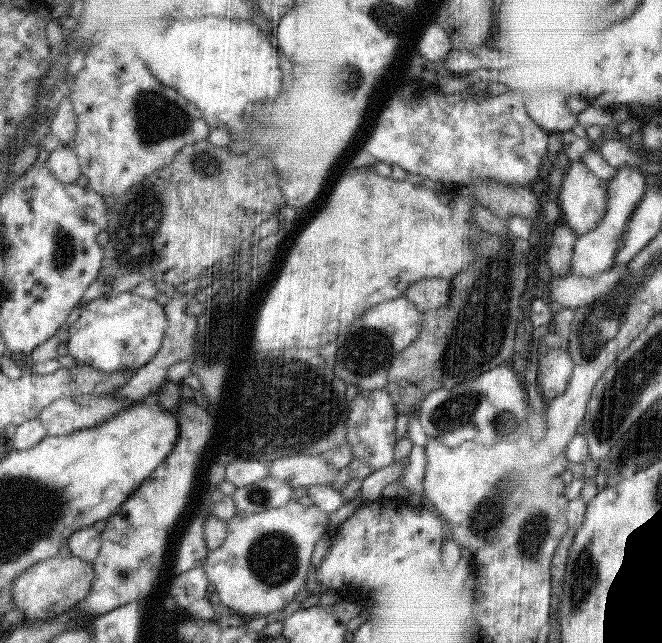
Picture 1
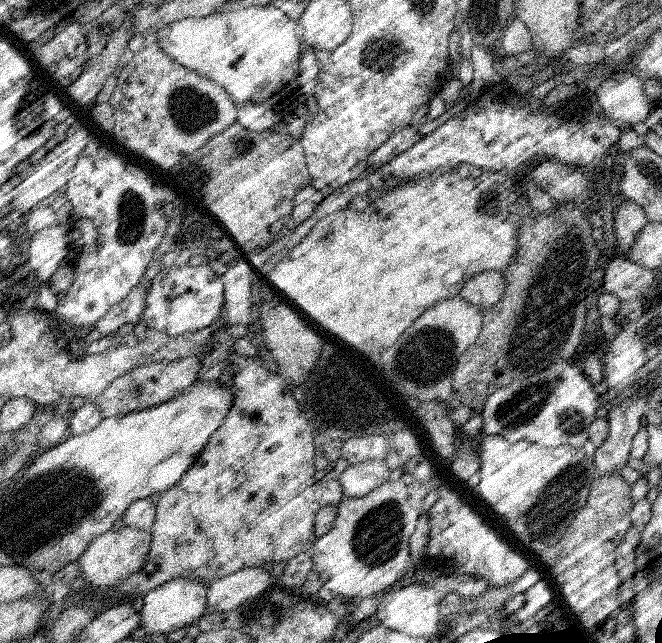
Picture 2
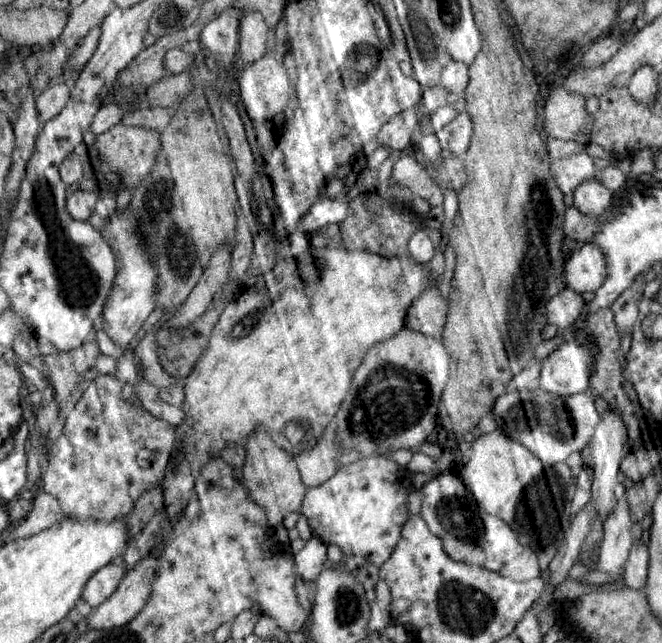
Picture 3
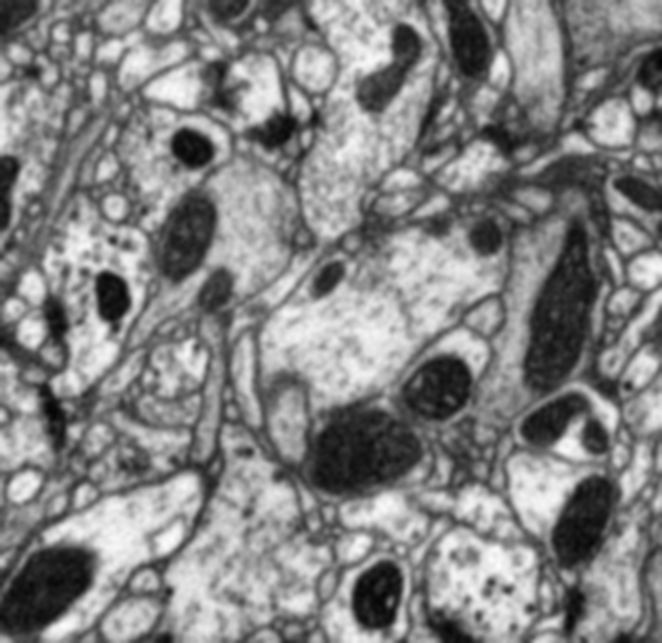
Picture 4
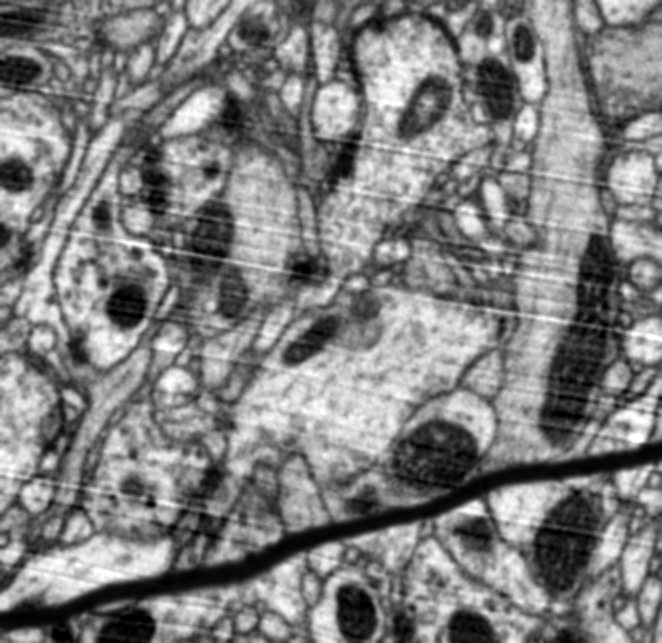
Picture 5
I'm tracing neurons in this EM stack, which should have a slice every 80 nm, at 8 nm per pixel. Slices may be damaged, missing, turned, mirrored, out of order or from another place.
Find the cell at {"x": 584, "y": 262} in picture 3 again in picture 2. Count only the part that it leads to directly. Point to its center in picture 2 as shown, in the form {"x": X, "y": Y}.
{"x": 654, "y": 244}

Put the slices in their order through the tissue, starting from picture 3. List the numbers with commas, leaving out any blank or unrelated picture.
3, 5, 4, 2, 1

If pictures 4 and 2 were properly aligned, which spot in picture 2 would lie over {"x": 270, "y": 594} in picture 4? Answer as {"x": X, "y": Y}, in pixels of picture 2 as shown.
{"x": 268, "y": 529}

